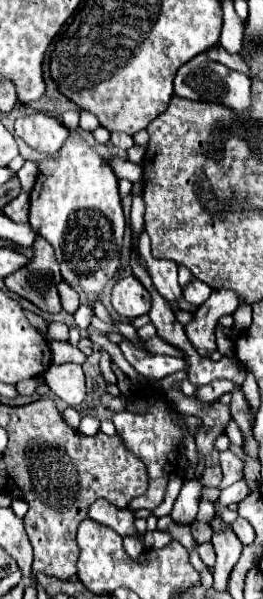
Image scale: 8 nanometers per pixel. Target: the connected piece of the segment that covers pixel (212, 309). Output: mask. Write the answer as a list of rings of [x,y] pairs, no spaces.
[[[229,289],[213,291],[213,295],[197,309],[195,319],[185,327],[185,333],[201,357],[211,357],[217,351],[215,325],[221,315],[233,313],[239,307],[239,295]]]

